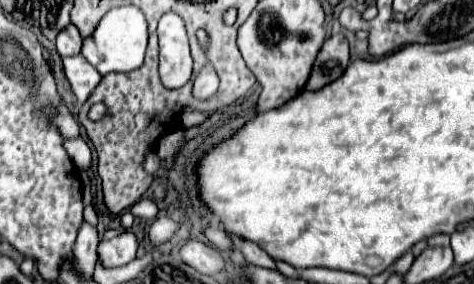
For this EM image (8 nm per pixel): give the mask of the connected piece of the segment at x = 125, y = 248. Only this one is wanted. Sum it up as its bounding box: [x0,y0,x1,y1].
[98,232,138,268]

